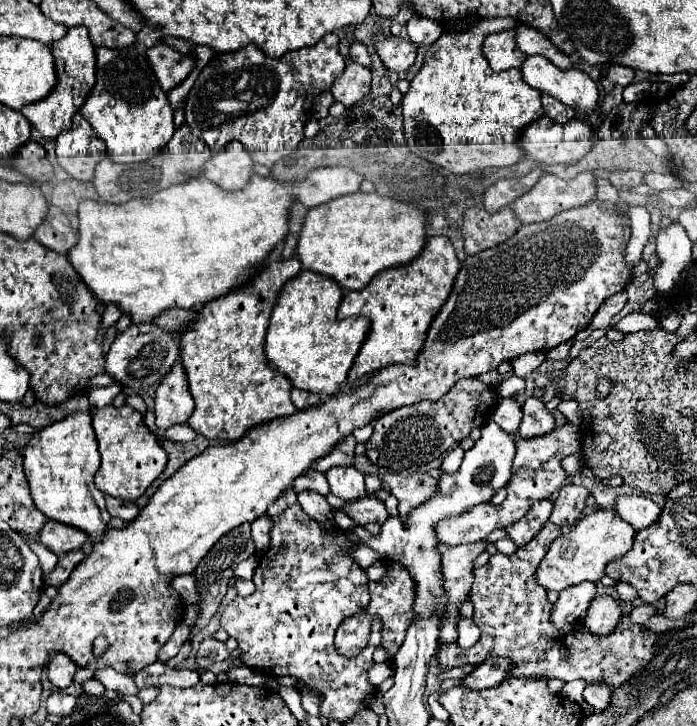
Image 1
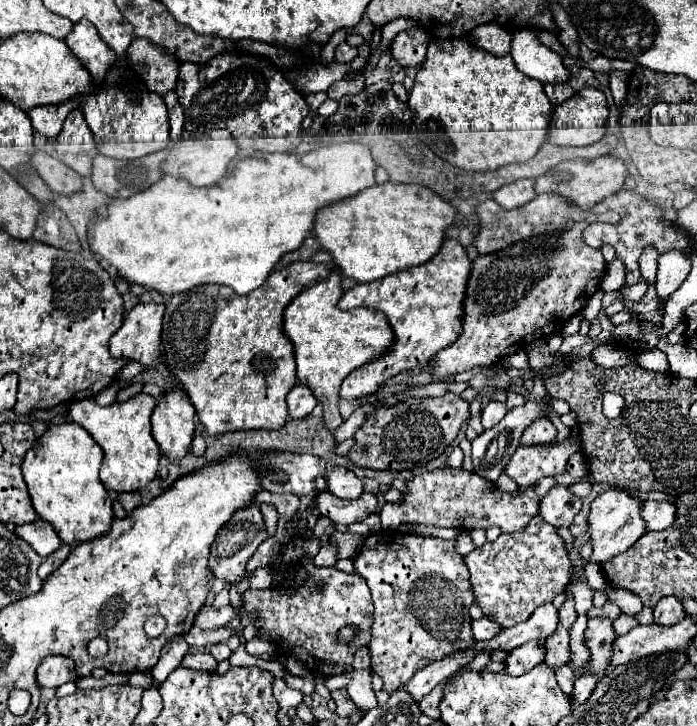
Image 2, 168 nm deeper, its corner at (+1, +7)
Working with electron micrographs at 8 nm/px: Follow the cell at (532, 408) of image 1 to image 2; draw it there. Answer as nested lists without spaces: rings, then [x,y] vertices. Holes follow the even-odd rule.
[[[542,416],[524,430],[520,444],[552,444],[554,440],[556,440],[556,428],[546,416]]]

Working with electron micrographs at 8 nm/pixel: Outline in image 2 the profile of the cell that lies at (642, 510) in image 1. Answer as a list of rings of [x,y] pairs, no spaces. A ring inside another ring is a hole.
[[[646,500],[642,502],[642,518],[646,520],[648,530],[666,530],[676,518],[676,508],[670,502]]]

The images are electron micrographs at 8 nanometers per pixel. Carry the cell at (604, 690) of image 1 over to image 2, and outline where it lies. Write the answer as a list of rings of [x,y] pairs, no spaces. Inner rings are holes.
[[[596,616],[588,620],[588,628],[586,628],[586,642],[592,650],[592,660],[588,666],[588,672],[604,678],[606,672],[610,670],[610,648],[616,640],[616,632],[612,626],[610,618],[604,616]]]

